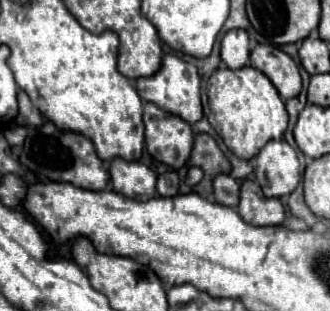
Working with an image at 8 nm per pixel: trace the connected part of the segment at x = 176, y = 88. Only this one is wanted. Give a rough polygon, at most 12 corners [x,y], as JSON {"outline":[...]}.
{"outline":[[165,55],[161,69],[135,81],[143,101],[201,121],[197,67]]}

